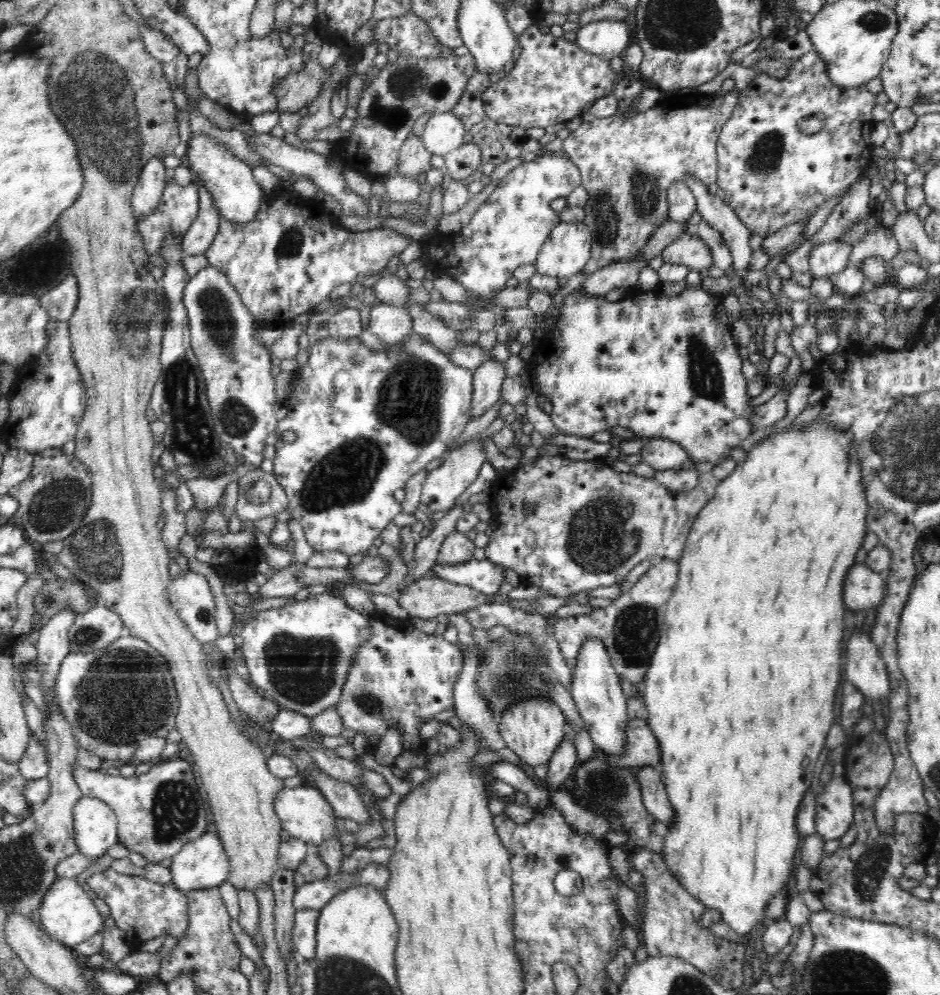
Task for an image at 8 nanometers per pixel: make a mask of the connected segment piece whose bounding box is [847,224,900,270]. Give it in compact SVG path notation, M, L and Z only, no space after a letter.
M880 224L853 244L847 267L849 270L854 269L863 258L869 256L880 256L890 262L898 254L900 254L900 247L893 229Z

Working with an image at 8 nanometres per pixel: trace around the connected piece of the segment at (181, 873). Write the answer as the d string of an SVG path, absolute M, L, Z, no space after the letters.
M206 832L184 844L180 852L172 857L169 869L173 885L185 894L189 891L219 887L220 884L227 881L229 876L230 865L228 862L229 858L225 853L222 839L218 834Z

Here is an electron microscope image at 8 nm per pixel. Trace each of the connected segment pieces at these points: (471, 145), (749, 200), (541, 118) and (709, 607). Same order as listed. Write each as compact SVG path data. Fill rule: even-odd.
M468 142L444 156L444 169L452 180L466 181L482 168L481 157L481 149L474 142Z
M814 50L803 54L797 61L787 62L787 69L788 74L783 79L760 72L739 92L736 106L723 124L717 141L719 188L715 196L736 212L738 219L750 229L750 234L762 238L788 224L808 221L822 204L865 178L875 149L871 138L876 95L868 91L865 84L852 88L834 85L828 77L826 61ZM810 116L822 120L822 129L817 134L800 131L799 123Z
M535 23L522 32L517 39L521 48L519 58L511 63L503 78L490 84L482 92L486 115L498 124L504 123L525 130L536 127L546 129L552 124L566 123L576 116L581 116L586 104L613 94L618 73L610 66L610 60L604 60L596 54L582 50L575 42L568 41L564 36L556 38L550 33L542 34L539 27L540 24Z
M818 420L813 421L801 429L790 424L788 430L778 432L778 434L770 434L766 440L760 440L752 450L747 451L747 456L743 462L736 463L736 468L734 468L724 480L710 487L710 500L708 500L708 504L698 512L698 516L696 516L696 520L694 520L694 524L692 524L692 528L690 528L683 553L677 560L679 566L678 582L667 602L665 628L664 631L662 631L662 636L660 636L658 646L656 646L656 650L654 654L652 654L648 672L646 672L644 682L641 685L641 691L645 699L645 707L649 712L649 717L646 721L660 744L660 765L663 768L663 781L670 804L675 812L672 826L665 836L665 845L663 846L665 863L667 864L668 870L672 873L672 876L675 876L675 879L692 897L697 898L707 909L713 908L713 910L720 912L723 922L732 930L745 935L749 934L750 930L752 930L756 924L760 924L760 922L769 923L764 913L768 902L770 902L776 894L783 893L784 885L788 882L790 874L796 872L794 871L794 856L796 856L796 852L798 852L798 844L800 844L801 838L801 836L798 835L798 831L796 831L796 815L800 808L799 804L802 802L808 786L810 786L810 782L814 780L816 762L818 762L818 758L820 758L820 754L822 754L822 750L824 750L828 732L830 732L830 728L832 728L832 724L834 724L834 706L836 706L834 702L836 702L836 692L838 692L840 678L842 678L842 664L840 664L840 662L842 662L842 638L844 638L844 636L842 636L842 634L844 634L842 584L844 584L844 579L848 574L850 566L855 563L854 557L858 549L862 546L862 538L864 538L867 530L865 518L868 505L865 499L864 486L861 484L859 456L857 456L857 452L853 450L851 440L852 435L849 434L849 432L842 432L835 428L835 426L829 426L829 424L818 423Z

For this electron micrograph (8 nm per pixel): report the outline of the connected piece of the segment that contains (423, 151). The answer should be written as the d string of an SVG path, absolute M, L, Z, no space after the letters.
M414 132L406 138L399 154L398 174L417 180L420 174L426 176L431 170L429 163L433 155L425 148L421 136L415 136Z

